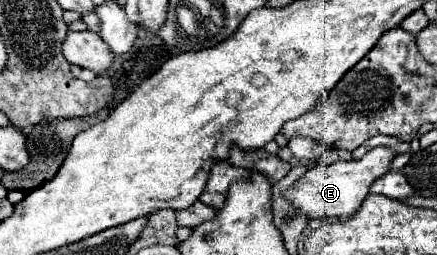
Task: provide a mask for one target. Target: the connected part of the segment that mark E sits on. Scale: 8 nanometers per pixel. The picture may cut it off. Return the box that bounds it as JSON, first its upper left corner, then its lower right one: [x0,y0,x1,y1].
[285,147,397,217]

